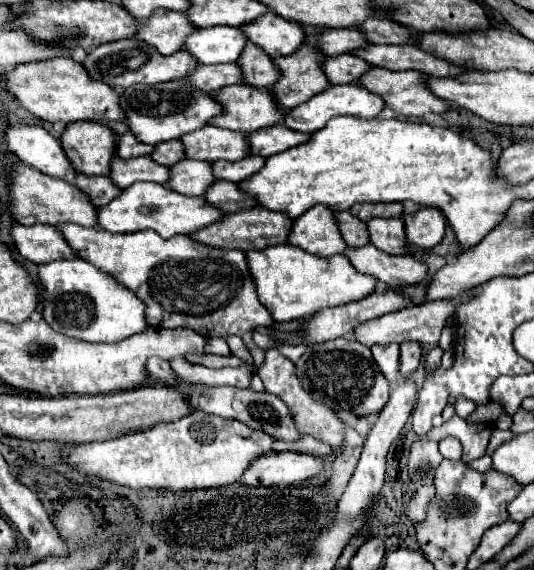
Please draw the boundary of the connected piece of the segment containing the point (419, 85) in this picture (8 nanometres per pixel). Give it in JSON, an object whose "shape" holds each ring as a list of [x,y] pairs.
{"shape":[[[373,68],[367,74],[363,74],[359,82],[367,90],[371,90],[375,94],[381,94],[385,104],[389,108],[393,108],[401,116],[423,118],[429,112],[435,112],[435,114],[447,112],[451,108],[449,102],[441,102],[441,98],[433,98],[433,92],[429,90],[429,86],[425,86],[425,78],[429,78],[429,76],[421,74],[421,72],[415,72],[415,70],[399,70],[399,72],[395,72],[395,70],[385,70],[385,68]]]}

